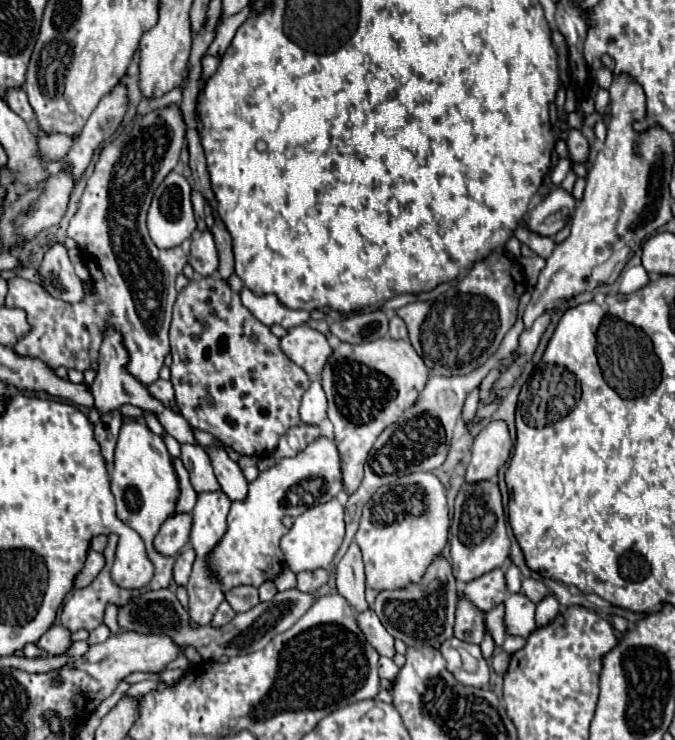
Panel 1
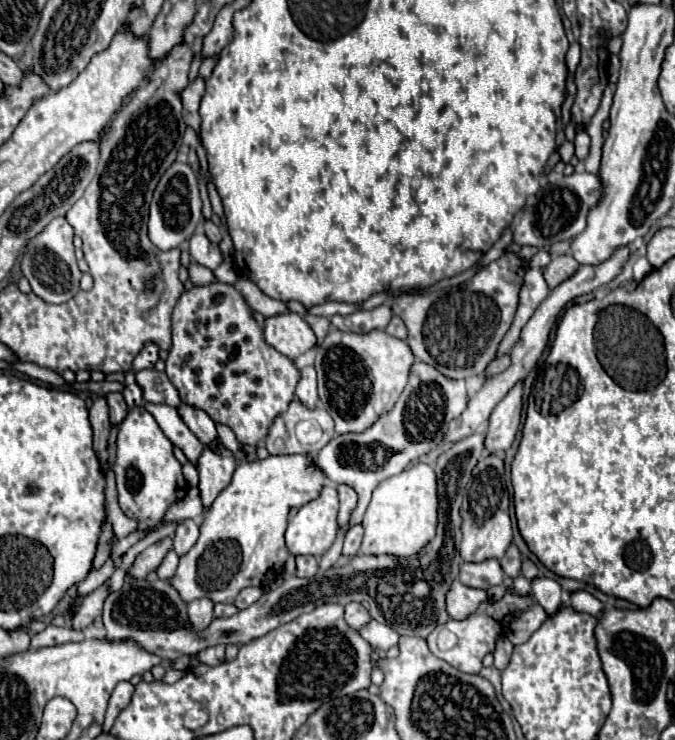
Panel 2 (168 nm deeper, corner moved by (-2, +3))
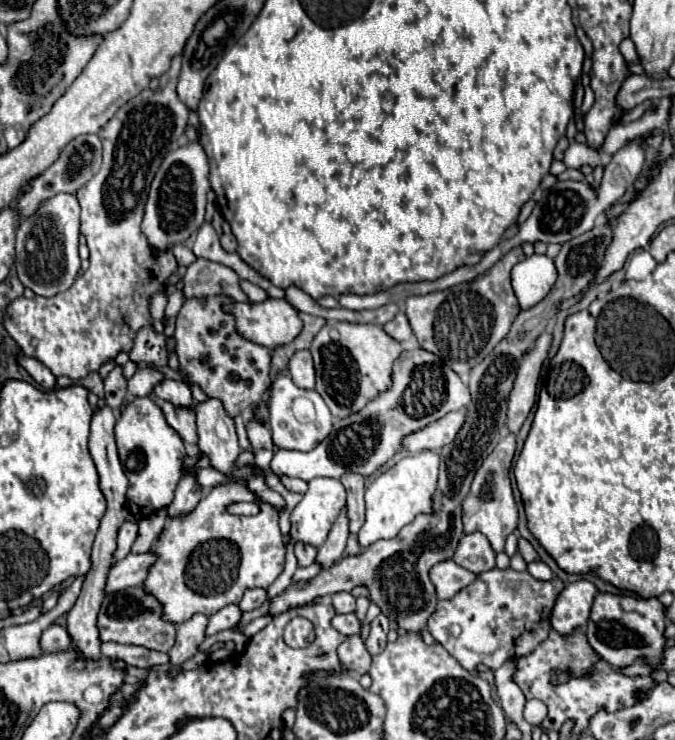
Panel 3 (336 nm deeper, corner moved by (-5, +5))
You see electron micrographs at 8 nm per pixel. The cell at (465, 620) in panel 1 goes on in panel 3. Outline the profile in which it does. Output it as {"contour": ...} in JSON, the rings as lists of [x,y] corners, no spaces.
{"contour":[[[448,560],[448,562],[438,562],[436,566],[432,566],[430,578],[432,578],[432,584],[436,586],[438,598],[448,600],[458,590],[472,584],[476,576],[472,572],[464,570],[462,566],[458,566],[454,560]]]}

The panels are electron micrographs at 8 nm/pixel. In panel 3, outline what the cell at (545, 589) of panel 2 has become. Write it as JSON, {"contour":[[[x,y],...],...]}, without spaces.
{"contour":[[[534,560],[528,564],[528,572],[538,578],[538,580],[550,580],[552,578],[552,570],[548,564],[544,564],[542,560]]]}

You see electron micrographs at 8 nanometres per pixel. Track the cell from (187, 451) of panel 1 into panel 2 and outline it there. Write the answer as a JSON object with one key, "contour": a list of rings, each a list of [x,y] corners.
{"contour":[[[143,404],[143,408],[157,420],[159,428],[163,430],[163,434],[183,450],[183,454],[187,456],[187,460],[197,466],[197,456],[201,456],[201,448],[203,444],[193,436],[193,432],[189,432],[187,424],[181,420],[179,412],[167,404]]]}

